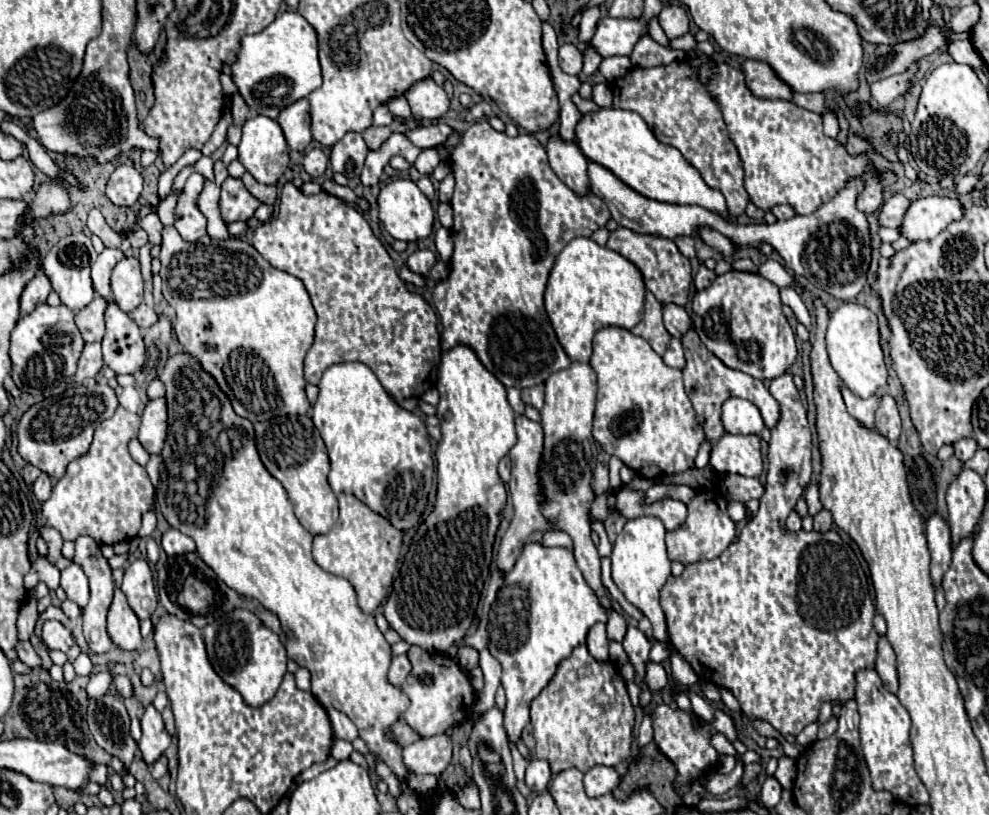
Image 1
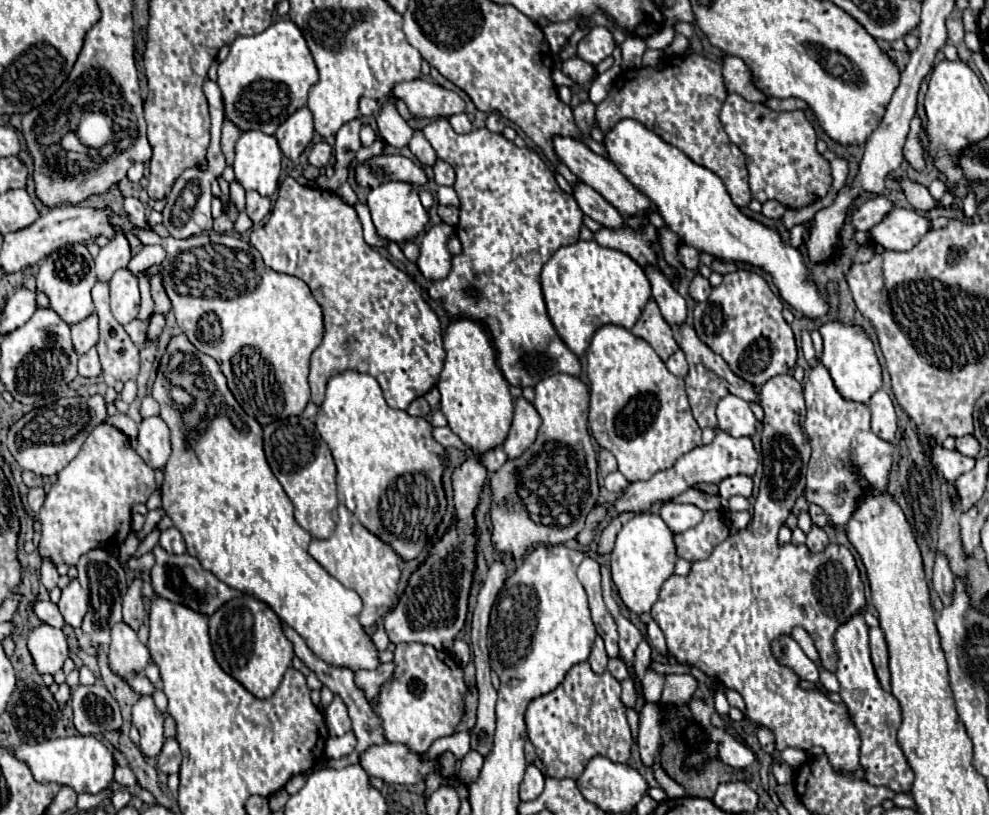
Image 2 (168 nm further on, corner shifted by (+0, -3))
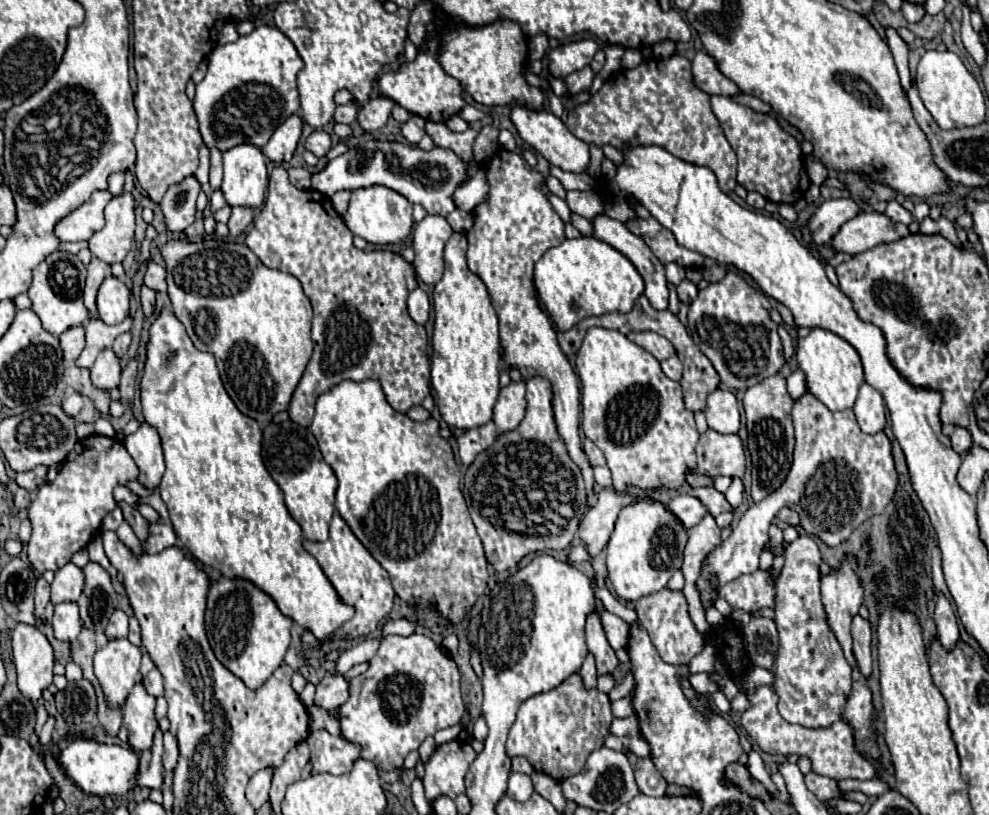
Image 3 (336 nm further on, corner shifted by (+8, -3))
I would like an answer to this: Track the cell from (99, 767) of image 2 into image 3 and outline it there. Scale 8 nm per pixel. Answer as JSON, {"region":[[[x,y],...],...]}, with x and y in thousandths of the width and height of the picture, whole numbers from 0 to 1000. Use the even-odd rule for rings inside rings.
{"region":[[[72,908],[56,930],[56,935],[64,942],[64,950],[74,957],[78,967],[92,977],[118,977],[132,969],[137,960],[137,947],[141,937],[141,928],[134,920],[126,920],[118,913],[100,913],[96,908]]]}

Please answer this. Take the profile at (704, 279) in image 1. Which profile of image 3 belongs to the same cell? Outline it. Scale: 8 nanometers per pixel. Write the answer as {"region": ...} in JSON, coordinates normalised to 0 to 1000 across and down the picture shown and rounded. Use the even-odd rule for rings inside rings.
{"region":[[[691,344],[687,351],[685,351],[685,361],[687,361],[687,368],[691,373],[699,373],[703,366],[705,366],[705,351],[699,346],[699,344]]]}

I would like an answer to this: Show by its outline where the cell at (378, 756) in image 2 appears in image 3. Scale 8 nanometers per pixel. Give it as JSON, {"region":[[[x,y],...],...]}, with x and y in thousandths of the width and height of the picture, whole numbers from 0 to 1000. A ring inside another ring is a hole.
{"region":[[[319,896],[312,901],[310,913],[314,918],[316,950],[333,947],[333,950],[351,950],[355,940],[365,930],[367,918],[351,910],[349,906],[339,906],[331,896]]]}

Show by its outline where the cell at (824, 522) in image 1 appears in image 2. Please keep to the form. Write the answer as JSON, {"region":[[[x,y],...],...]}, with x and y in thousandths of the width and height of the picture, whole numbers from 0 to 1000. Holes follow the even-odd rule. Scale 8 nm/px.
{"region":[[[822,645],[820,653],[816,655],[816,665],[814,665],[814,670],[818,672],[818,677],[832,677],[836,667],[838,667],[836,655],[828,645]]]}

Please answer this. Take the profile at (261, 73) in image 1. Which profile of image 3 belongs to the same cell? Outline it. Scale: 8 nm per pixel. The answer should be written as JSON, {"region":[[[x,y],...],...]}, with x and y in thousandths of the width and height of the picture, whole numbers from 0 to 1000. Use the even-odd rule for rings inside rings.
{"region":[[[260,32],[254,42],[242,44],[240,52],[219,56],[211,66],[211,83],[199,103],[195,125],[205,174],[223,187],[240,177],[268,179],[278,157],[302,137],[300,91],[304,86],[306,74],[302,64],[278,32]]]}

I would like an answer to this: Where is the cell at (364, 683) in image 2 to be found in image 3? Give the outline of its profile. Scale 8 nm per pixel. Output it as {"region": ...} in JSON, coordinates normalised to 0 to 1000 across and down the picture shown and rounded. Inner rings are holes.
{"region":[[[331,829],[321,839],[321,852],[319,852],[319,864],[335,871],[351,861],[353,856],[353,834],[347,829]]]}

